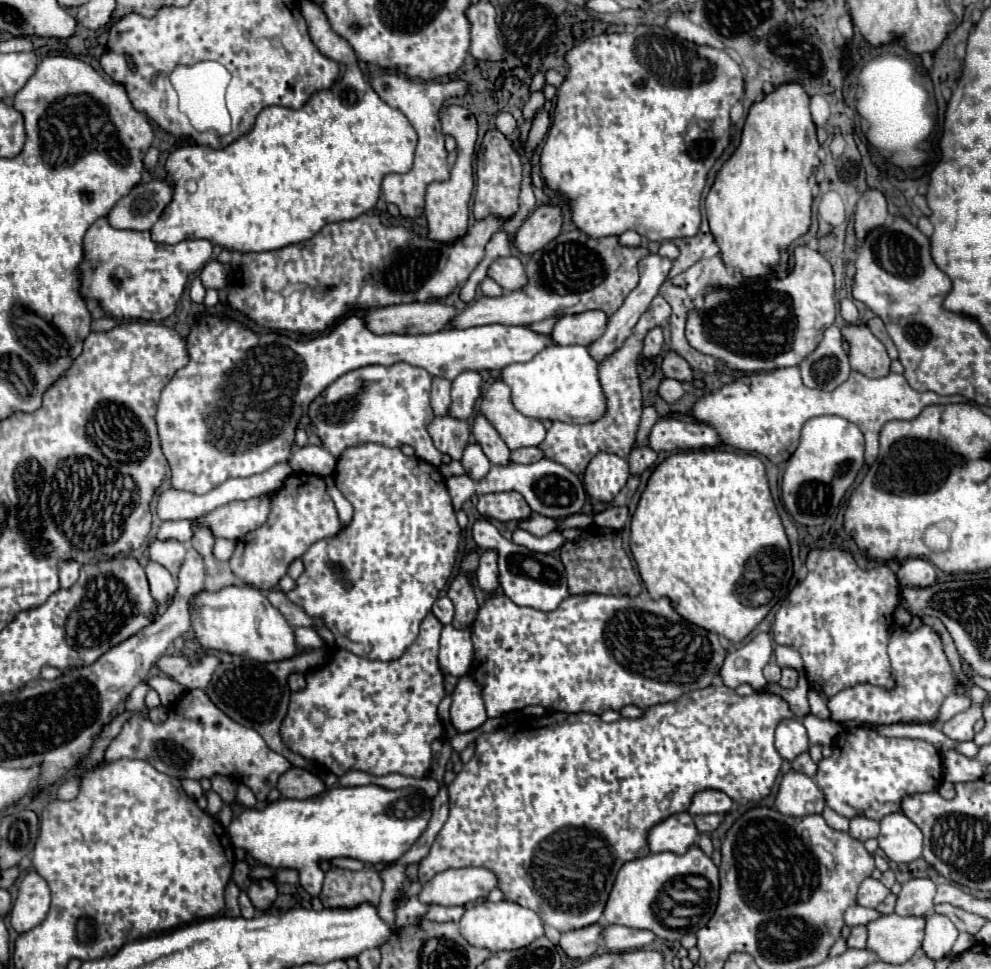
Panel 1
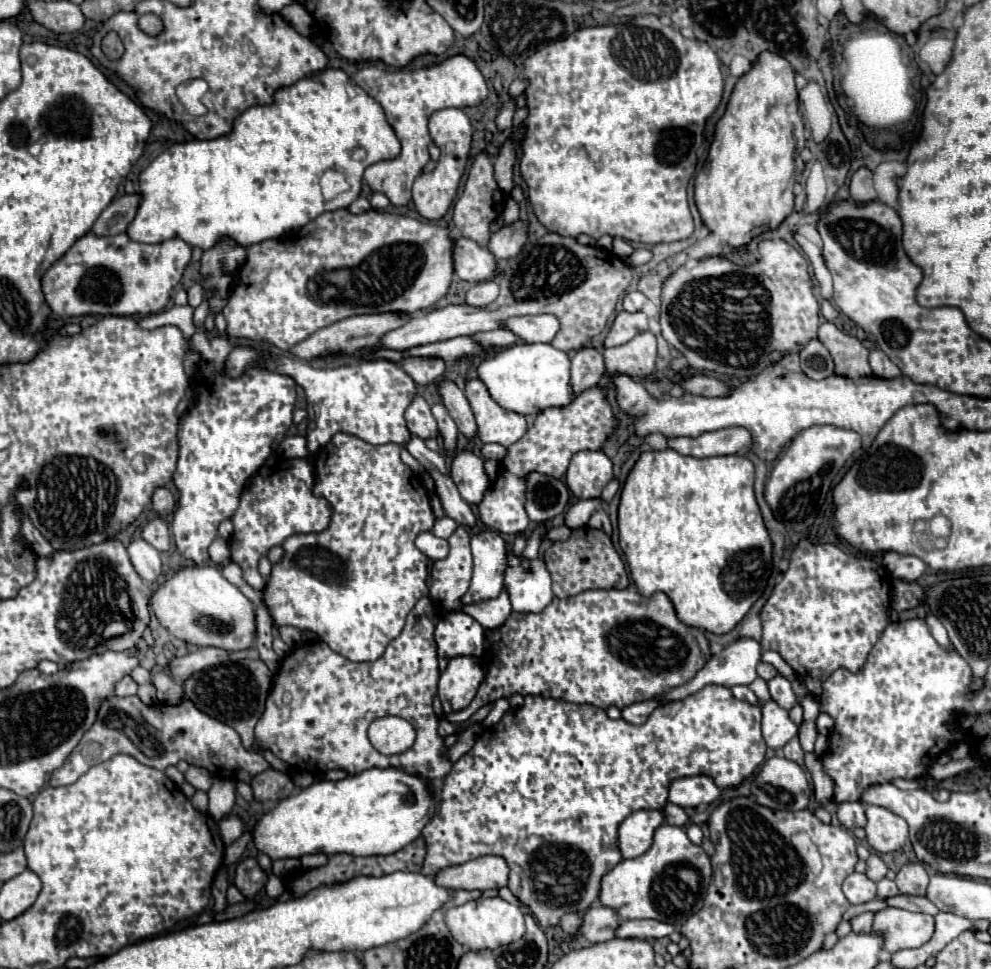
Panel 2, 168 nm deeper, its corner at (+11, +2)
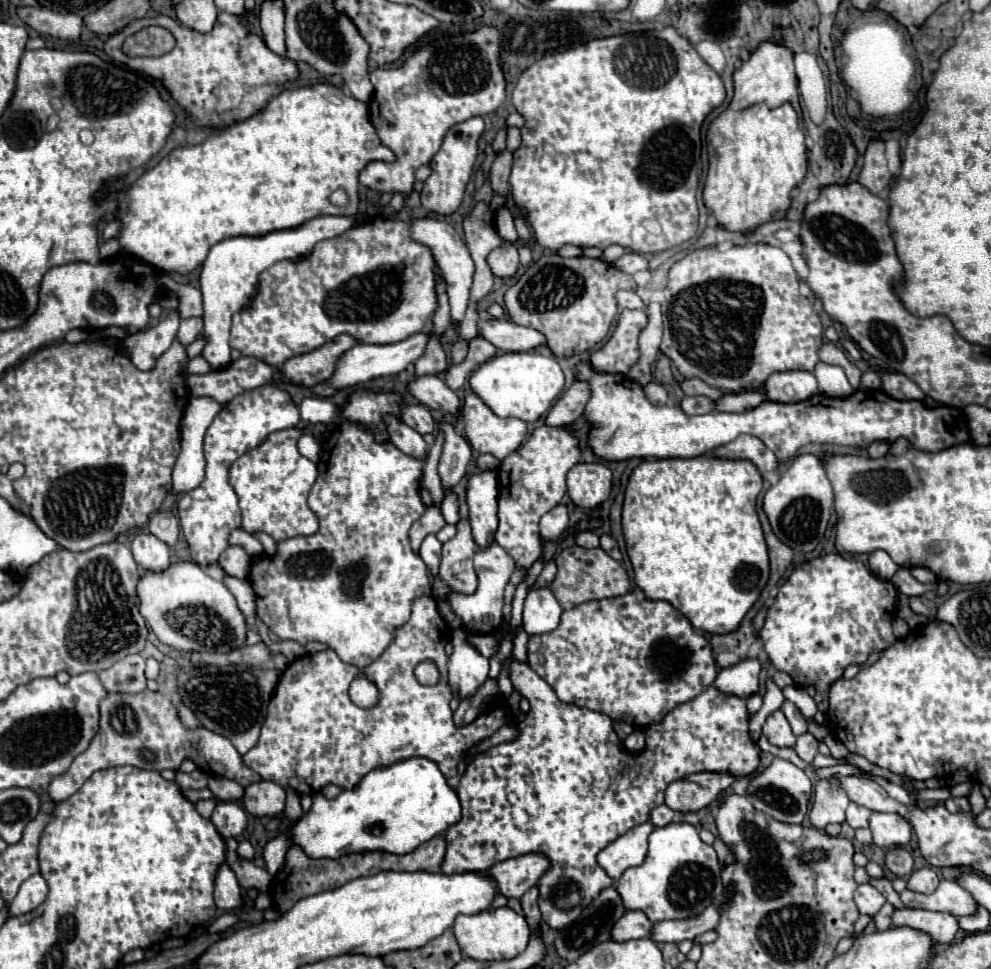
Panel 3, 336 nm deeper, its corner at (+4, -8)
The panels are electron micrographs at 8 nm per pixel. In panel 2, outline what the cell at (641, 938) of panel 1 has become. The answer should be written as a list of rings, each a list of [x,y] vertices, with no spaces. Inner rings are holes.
[[[627,920],[621,922],[615,930],[615,938],[637,938],[637,940],[649,940],[649,938],[663,938],[673,932],[671,924],[661,924],[657,920]]]

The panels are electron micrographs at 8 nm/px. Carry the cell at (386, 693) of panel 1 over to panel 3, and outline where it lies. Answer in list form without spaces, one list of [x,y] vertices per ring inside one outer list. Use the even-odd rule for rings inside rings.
[[[418,596],[412,600],[412,614],[406,624],[394,630],[394,638],[390,646],[370,664],[366,666],[364,674],[378,686],[380,690],[380,702],[370,708],[358,708],[352,704],[348,696],[348,686],[352,678],[358,674],[356,666],[350,666],[338,658],[338,654],[330,648],[306,654],[298,660],[294,660],[282,674],[280,684],[276,688],[276,694],[272,696],[268,704],[268,714],[260,732],[258,744],[248,750],[242,756],[242,762],[258,772],[264,780],[272,780],[280,784],[282,788],[292,788],[300,796],[304,794],[316,794],[328,784],[336,784],[344,790],[352,790],[368,770],[374,770],[376,766],[390,766],[392,762],[400,762],[404,758],[412,756],[424,756],[432,758],[442,774],[446,778],[456,776],[456,766],[460,758],[480,740],[490,738],[496,730],[500,730],[508,722],[508,708],[502,702],[494,702],[486,712],[482,712],[474,722],[466,726],[456,726],[452,720],[450,700],[452,690],[446,680],[446,662],[448,656],[444,652],[444,646],[450,642],[452,630],[446,624],[446,620],[440,616],[434,598],[430,596]],[[422,660],[434,660],[440,670],[440,682],[436,686],[422,686],[416,676],[414,668]]]

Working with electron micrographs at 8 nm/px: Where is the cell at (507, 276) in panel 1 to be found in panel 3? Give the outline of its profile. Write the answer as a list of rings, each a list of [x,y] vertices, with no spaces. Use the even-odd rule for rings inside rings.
[[[416,218],[416,220],[412,220],[410,234],[412,234],[412,240],[430,248],[430,252],[432,252],[446,284],[448,284],[448,296],[450,296],[450,306],[452,306],[452,326],[458,328],[462,318],[464,318],[466,306],[468,306],[470,286],[472,286],[472,276],[474,276],[474,262],[472,262],[472,256],[468,252],[468,246],[464,244],[460,234],[448,222],[438,220],[438,218]]]

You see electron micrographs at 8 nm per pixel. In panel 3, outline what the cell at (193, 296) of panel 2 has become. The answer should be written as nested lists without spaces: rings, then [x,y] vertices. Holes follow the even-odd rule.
[[[186,318],[186,320],[180,322],[176,340],[178,340],[182,346],[188,346],[188,344],[192,344],[200,334],[202,334],[202,318]]]

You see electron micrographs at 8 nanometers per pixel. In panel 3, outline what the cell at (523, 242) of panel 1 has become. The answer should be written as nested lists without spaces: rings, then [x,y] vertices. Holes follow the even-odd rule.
[[[504,242],[500,248],[492,250],[486,258],[490,270],[498,278],[508,278],[518,270],[518,250],[514,244]]]

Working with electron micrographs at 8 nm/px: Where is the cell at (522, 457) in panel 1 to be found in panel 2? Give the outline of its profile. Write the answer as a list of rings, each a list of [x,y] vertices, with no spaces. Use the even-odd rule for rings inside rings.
[[[485,444],[485,446],[481,448],[481,454],[483,454],[485,458],[493,458],[493,460],[497,460],[497,462],[503,462],[503,458],[507,456],[507,448],[501,446],[501,444]]]

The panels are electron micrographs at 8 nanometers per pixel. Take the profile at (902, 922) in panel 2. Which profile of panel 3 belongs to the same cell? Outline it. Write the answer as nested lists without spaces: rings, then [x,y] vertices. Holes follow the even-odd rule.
[[[902,908],[892,914],[892,922],[894,926],[912,926],[918,930],[928,930],[928,934],[932,934],[938,944],[952,942],[960,932],[958,918],[948,912]]]

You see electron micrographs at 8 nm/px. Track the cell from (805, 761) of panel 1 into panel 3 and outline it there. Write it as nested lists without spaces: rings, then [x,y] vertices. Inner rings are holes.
[[[806,732],[806,734],[802,734],[802,736],[796,740],[794,750],[796,750],[796,754],[798,754],[804,762],[812,764],[814,756],[818,754],[818,740],[816,740],[810,732]]]

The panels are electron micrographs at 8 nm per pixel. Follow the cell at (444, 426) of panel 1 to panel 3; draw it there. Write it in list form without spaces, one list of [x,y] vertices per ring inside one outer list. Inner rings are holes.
[[[412,404],[412,406],[406,406],[400,414],[400,418],[410,426],[414,428],[416,432],[420,434],[428,434],[428,432],[434,432],[436,430],[436,422],[430,414],[430,410],[422,404]]]

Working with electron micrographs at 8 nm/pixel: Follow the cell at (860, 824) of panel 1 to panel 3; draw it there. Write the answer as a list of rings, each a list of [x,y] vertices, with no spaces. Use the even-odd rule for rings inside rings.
[[[850,802],[848,810],[846,810],[846,822],[848,822],[854,830],[856,830],[856,828],[868,828],[868,818],[870,818],[870,810],[868,810],[868,808]]]

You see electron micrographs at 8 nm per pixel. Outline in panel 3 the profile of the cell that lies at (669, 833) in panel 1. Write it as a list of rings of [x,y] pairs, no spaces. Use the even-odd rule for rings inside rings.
[[[650,822],[628,830],[618,840],[610,842],[596,856],[596,862],[604,868],[604,872],[612,880],[618,880],[626,868],[640,866],[644,862],[644,856],[648,852],[648,834],[652,830],[654,830],[654,826]]]

